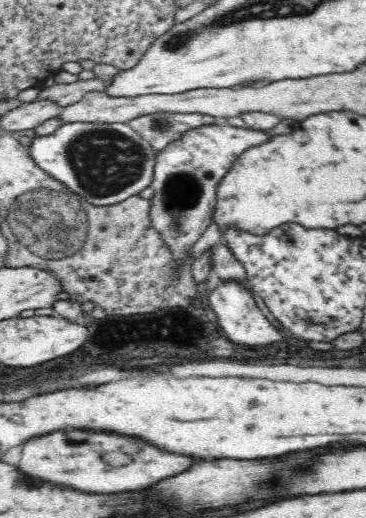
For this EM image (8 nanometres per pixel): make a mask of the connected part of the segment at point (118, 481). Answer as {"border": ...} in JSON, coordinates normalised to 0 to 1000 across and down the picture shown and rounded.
{"border":[[[156,830],[128,842],[74,849],[63,861],[63,884],[57,884],[52,903],[96,927],[123,927],[123,931],[139,927],[156,934],[232,946],[232,950],[342,950],[342,946],[413,942],[456,923],[478,923],[522,907],[544,892],[560,892],[560,884],[522,884],[511,876],[467,876],[462,869],[413,861],[407,853],[391,853],[391,846],[369,846],[369,842],[303,838],[281,830]]]}

